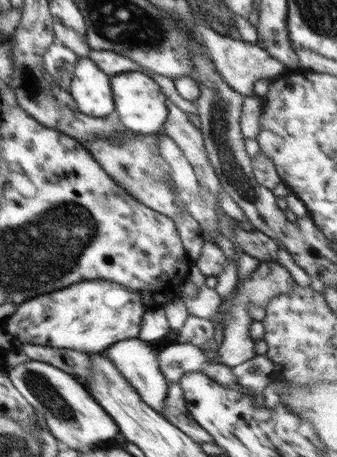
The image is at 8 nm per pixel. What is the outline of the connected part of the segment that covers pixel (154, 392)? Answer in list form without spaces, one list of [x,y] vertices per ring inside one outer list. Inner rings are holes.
[[[134,337],[116,342],[107,349],[106,356],[114,362],[120,374],[152,409],[163,415],[162,403],[168,385],[150,343]]]

